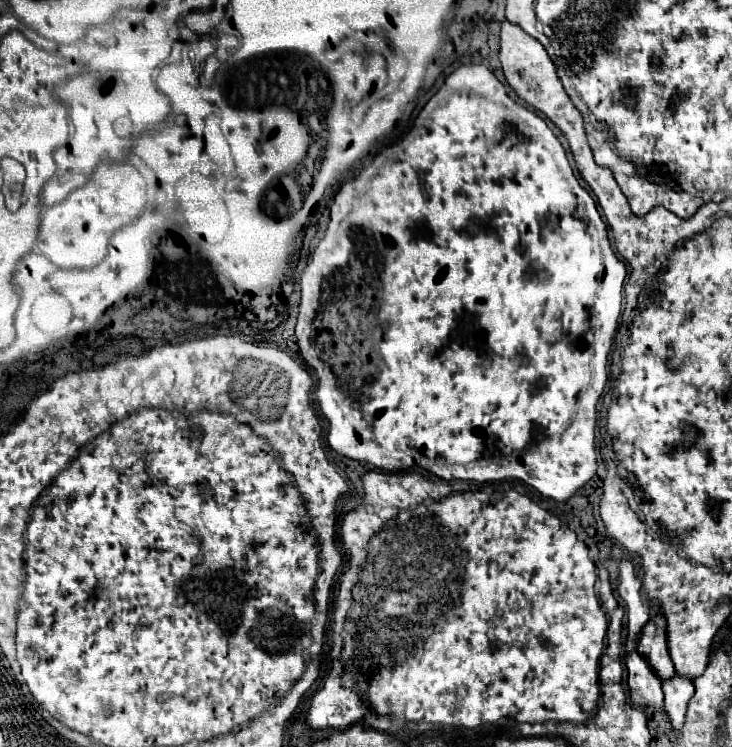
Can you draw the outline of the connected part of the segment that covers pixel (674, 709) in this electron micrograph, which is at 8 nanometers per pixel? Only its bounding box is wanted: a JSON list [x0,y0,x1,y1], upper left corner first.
[662,675,694,731]

